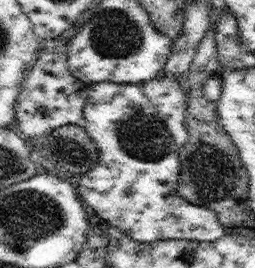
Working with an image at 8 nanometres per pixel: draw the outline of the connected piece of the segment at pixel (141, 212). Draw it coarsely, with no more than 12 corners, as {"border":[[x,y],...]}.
{"border":[[186,83],[91,84],[76,187],[139,243],[210,242],[177,191]]}

